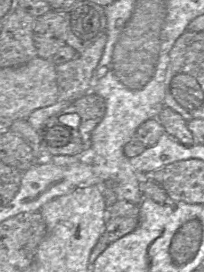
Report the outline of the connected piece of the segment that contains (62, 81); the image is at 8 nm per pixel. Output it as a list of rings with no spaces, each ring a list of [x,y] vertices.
[[[107,30],[89,47],[63,64],[56,65],[58,98],[50,106],[33,111],[27,118],[35,130],[54,114],[67,108],[75,100],[83,97],[90,90],[90,81],[101,59],[107,41]]]

